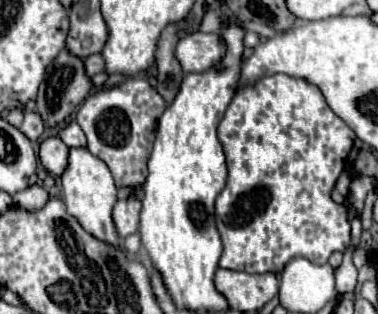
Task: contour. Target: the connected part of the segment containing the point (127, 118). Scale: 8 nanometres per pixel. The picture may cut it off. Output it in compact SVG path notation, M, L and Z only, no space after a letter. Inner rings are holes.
M140 76L126 78L120 86L96 88L80 106L76 122L86 134L88 150L104 160L114 176L116 188L134 188L134 196L142 200L146 182L146 162L156 136L156 124L166 110L164 98L148 80Z

